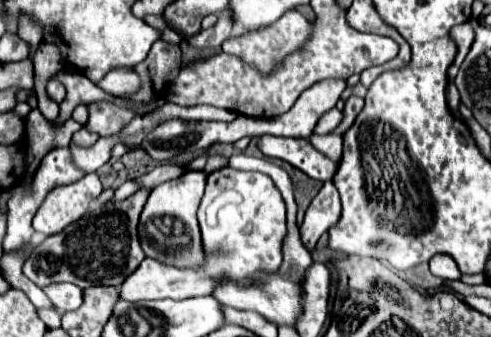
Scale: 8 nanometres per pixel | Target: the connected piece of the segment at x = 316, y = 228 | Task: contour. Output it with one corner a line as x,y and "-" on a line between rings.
326,181
324,187
320,189
320,193
310,203
302,229
300,229
302,243
306,245
306,249
310,249
310,251
314,249
320,235
326,233
330,227
334,227
340,221
340,213
342,213
340,195
338,195
334,183

